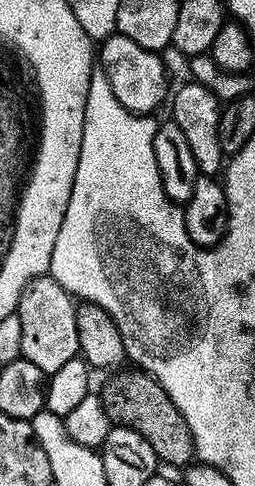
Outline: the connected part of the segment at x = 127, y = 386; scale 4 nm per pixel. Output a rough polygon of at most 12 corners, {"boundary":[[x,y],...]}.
{"boundary":[[139,368],[113,373],[105,414],[161,463],[187,467],[192,434],[166,388]]}

